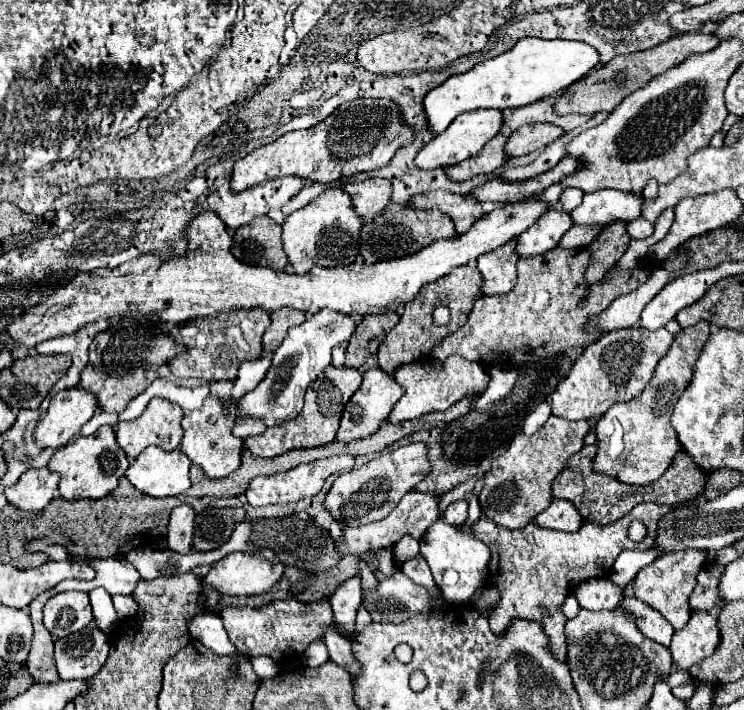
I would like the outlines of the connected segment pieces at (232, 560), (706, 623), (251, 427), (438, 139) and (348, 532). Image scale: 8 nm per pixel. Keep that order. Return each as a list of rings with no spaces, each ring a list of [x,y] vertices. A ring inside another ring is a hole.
[[[234,552],[212,566],[206,584],[216,586],[228,596],[254,596],[272,588],[284,574],[284,564],[264,560],[262,556],[248,552]]]
[[[692,612],[688,624],[674,633],[669,646],[672,658],[680,670],[708,658],[720,644],[718,618],[710,612]]]
[[[236,418],[234,424],[234,436],[240,440],[246,440],[248,436],[260,436],[264,434],[266,424],[260,418]]]
[[[480,110],[480,112],[464,112],[464,116],[458,116],[442,134],[434,136],[416,156],[414,164],[422,170],[436,170],[436,168],[446,168],[446,166],[454,166],[474,154],[478,154],[484,144],[494,138],[500,128],[504,124],[504,116],[502,112],[496,110]]]
[[[412,490],[400,500],[400,504],[384,520],[372,522],[366,526],[358,526],[358,528],[342,528],[342,540],[334,540],[334,544],[336,544],[336,550],[340,552],[340,558],[344,558],[348,554],[374,552],[376,548],[392,548],[402,536],[412,536],[412,538],[420,540],[424,536],[424,532],[428,530],[428,526],[438,518],[440,518],[438,496]]]

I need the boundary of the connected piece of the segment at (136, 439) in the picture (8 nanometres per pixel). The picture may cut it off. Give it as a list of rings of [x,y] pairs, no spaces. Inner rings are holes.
[[[152,398],[140,418],[116,426],[116,438],[130,460],[138,458],[138,454],[152,444],[164,450],[176,450],[184,434],[180,420],[182,408],[178,404]]]

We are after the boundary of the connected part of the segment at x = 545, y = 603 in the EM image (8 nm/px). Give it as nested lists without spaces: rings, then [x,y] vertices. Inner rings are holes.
[[[694,500],[674,504],[674,506],[660,506],[660,504],[638,504],[628,512],[624,518],[602,526],[594,522],[584,522],[578,532],[556,532],[540,528],[538,524],[530,522],[520,530],[508,530],[494,524],[488,518],[480,518],[472,532],[490,548],[489,562],[490,580],[500,590],[498,608],[494,608],[489,615],[489,626],[496,636],[502,636],[508,624],[514,618],[524,618],[532,622],[540,622],[544,634],[548,636],[548,648],[552,648],[552,656],[556,660],[566,660],[566,638],[564,638],[564,624],[566,616],[562,614],[562,604],[566,596],[576,588],[576,584],[590,580],[590,578],[604,578],[612,572],[614,560],[622,550],[648,550],[654,546],[658,520],[676,508],[692,506]],[[632,520],[640,520],[648,528],[648,538],[640,544],[628,538],[628,526]]]

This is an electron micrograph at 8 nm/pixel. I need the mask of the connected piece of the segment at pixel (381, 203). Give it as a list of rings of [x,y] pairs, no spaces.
[[[370,178],[364,182],[348,182],[342,186],[354,200],[354,210],[360,216],[380,214],[392,202],[392,184],[386,178]]]

